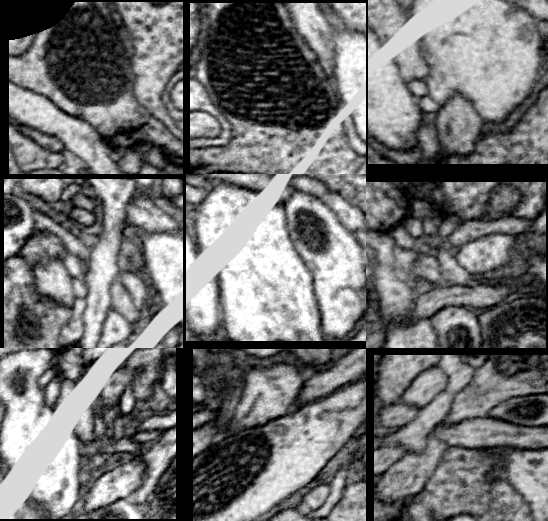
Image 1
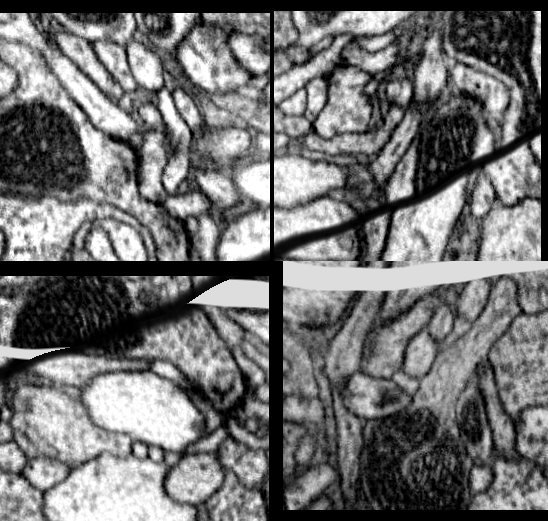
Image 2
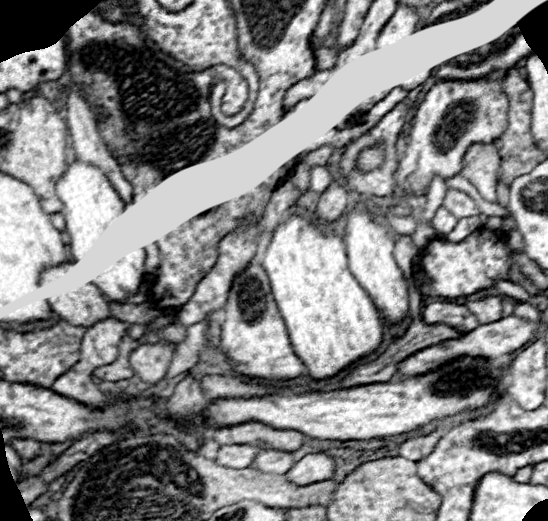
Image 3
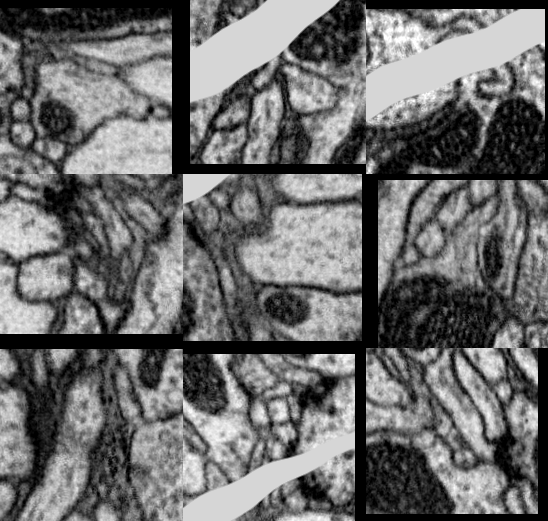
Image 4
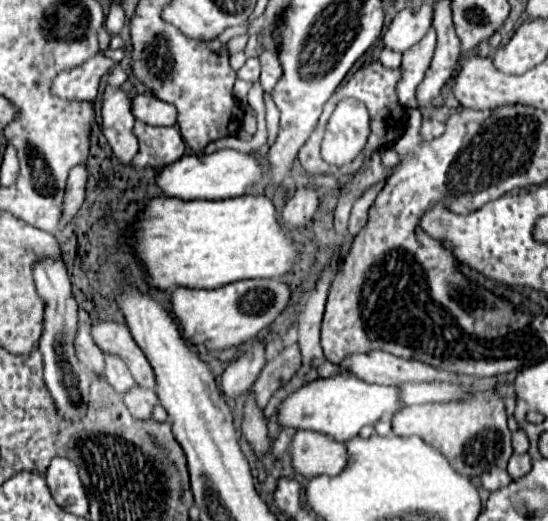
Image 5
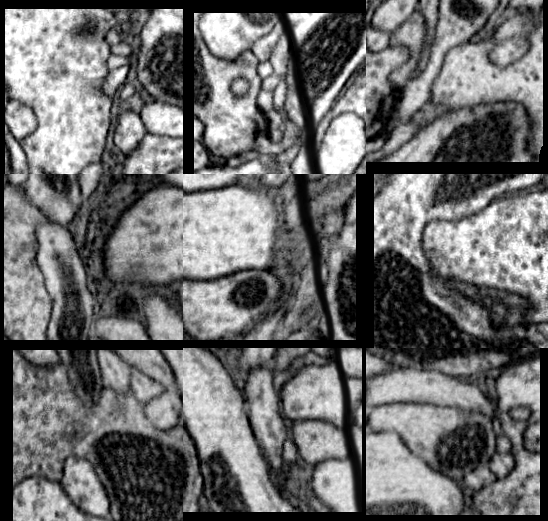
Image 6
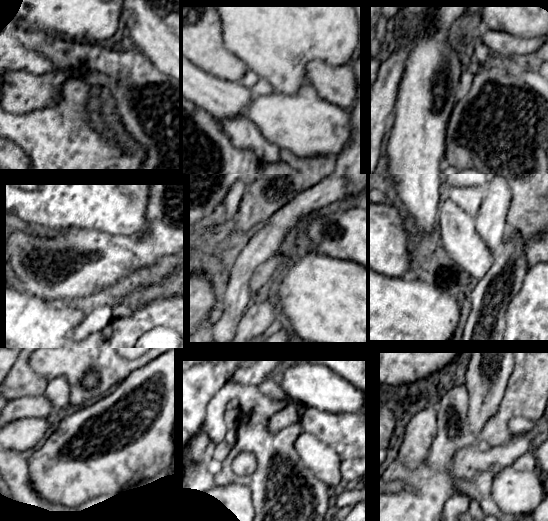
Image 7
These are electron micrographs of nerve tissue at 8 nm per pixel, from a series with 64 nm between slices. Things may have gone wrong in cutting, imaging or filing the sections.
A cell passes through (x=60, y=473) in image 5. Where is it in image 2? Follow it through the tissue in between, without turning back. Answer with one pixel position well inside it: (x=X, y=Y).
(x=479, y=478)

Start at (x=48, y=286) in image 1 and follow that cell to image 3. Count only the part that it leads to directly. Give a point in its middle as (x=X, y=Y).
(x=480, y=161)

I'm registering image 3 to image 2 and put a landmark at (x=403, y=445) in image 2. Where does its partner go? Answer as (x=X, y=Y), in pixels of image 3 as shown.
(x=160, y=477)

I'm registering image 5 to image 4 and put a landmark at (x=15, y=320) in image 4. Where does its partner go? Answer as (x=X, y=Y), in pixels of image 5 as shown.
(x=355, y=497)

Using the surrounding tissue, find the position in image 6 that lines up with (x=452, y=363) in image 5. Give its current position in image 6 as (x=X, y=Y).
(x=434, y=359)

